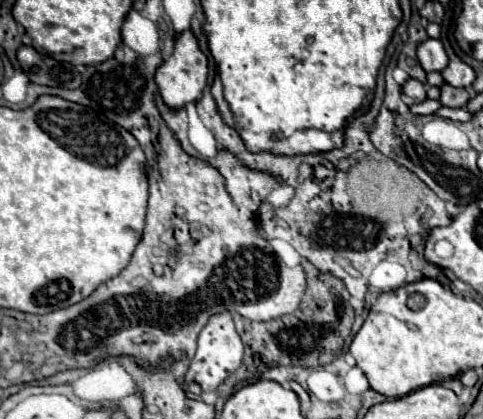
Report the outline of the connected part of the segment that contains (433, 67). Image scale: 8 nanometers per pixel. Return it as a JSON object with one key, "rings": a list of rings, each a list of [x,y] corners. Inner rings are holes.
{"rings":[[[427,39],[417,47],[417,59],[421,67],[429,71],[443,71],[447,67],[447,55],[439,39]]]}

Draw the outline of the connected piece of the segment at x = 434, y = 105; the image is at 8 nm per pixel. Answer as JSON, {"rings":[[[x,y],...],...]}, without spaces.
{"rings":[[[425,99],[423,103],[417,103],[417,105],[411,105],[409,109],[415,113],[415,115],[433,115],[437,109],[441,107],[439,101],[433,101],[433,99]]]}

